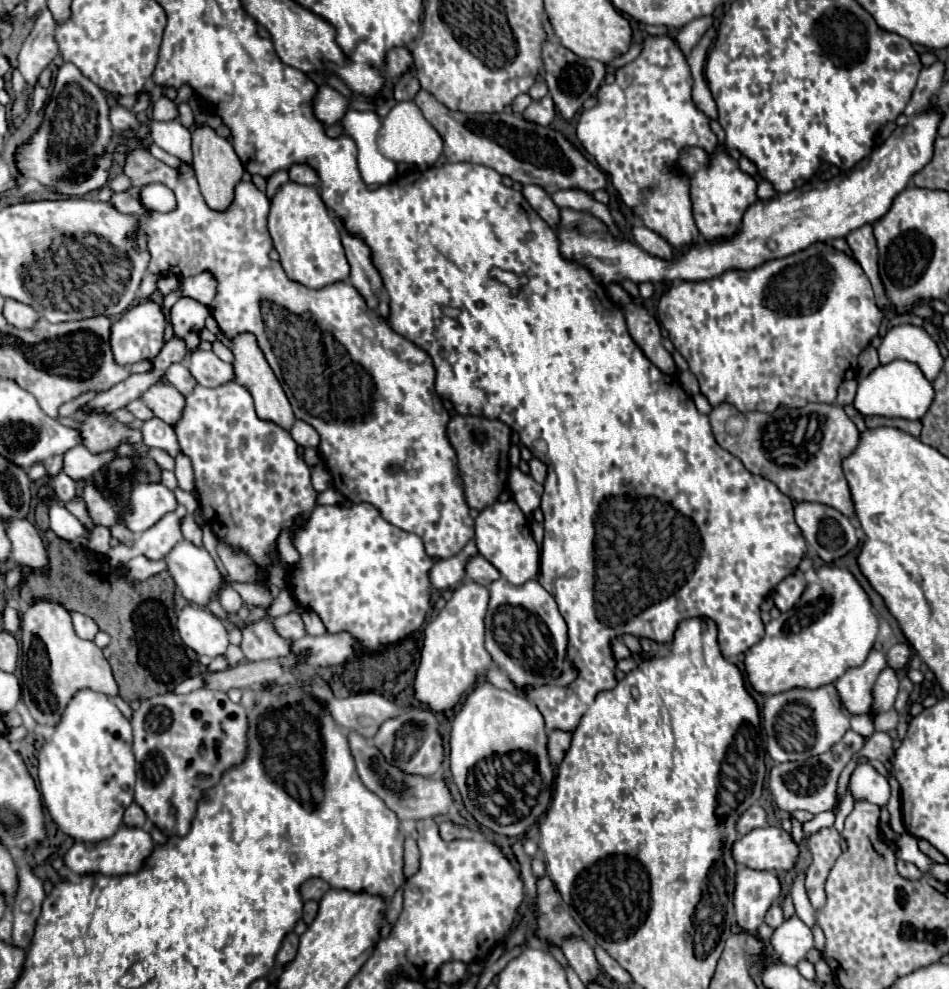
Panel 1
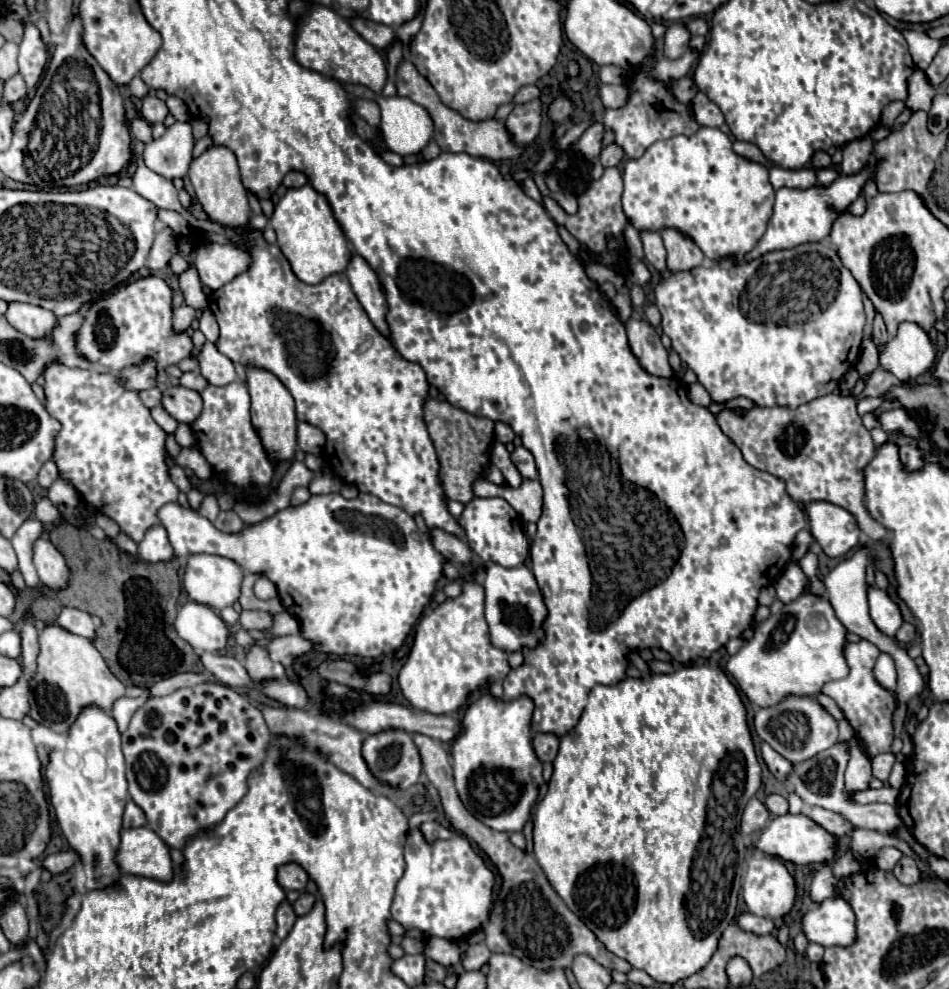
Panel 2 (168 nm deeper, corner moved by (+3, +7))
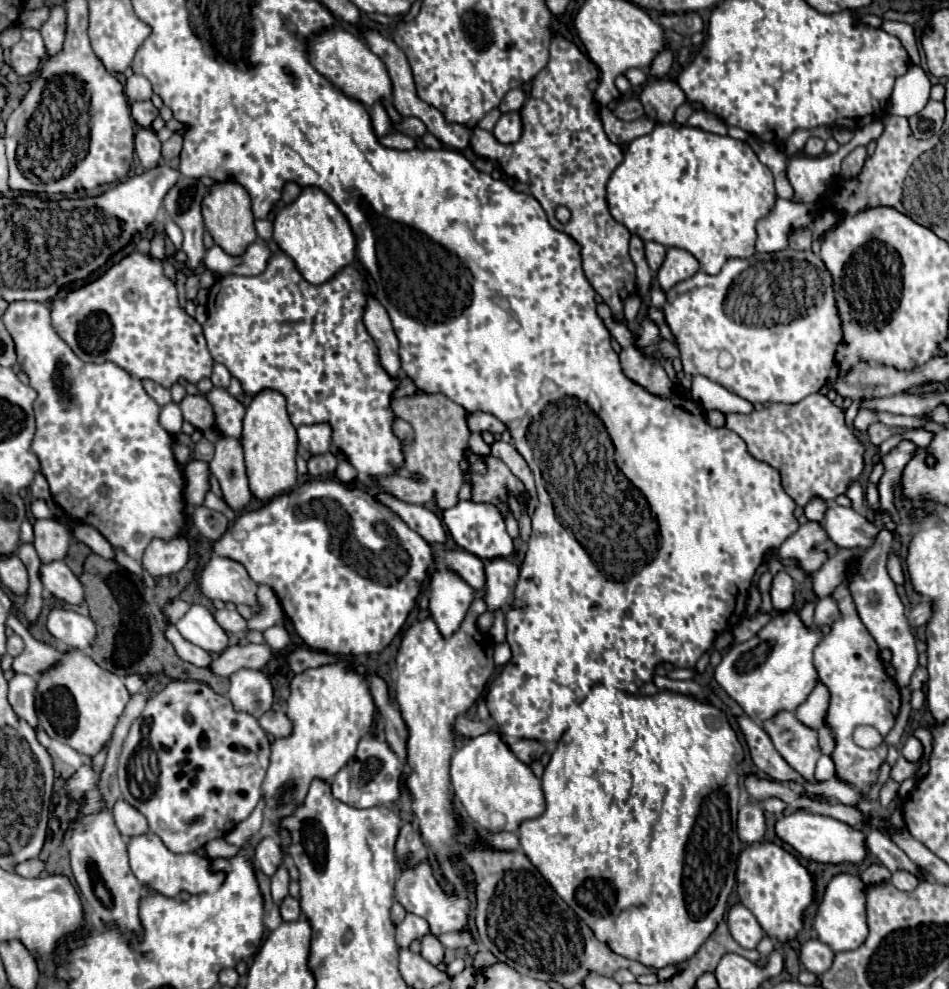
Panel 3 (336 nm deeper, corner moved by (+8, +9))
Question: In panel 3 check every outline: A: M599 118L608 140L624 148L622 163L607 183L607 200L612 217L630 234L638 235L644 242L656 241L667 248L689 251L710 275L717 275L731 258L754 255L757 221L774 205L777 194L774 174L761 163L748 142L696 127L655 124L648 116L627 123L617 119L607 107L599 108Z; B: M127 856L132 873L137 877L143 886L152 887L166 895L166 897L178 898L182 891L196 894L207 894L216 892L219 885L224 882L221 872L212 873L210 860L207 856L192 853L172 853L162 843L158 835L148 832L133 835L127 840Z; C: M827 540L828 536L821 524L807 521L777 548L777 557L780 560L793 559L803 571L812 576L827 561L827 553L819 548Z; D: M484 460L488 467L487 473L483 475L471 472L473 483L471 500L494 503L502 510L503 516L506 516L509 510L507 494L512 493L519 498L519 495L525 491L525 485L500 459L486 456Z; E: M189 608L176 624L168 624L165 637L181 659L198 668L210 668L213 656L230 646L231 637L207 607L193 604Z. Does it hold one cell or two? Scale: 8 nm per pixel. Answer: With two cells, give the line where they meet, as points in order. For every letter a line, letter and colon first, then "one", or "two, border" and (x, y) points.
A: two, border (655, 124), (649, 132), (634, 138), (624, 149)
B: one
C: one
D: one
E: two, border (175, 624), (174, 627), (184, 638), (213, 655)

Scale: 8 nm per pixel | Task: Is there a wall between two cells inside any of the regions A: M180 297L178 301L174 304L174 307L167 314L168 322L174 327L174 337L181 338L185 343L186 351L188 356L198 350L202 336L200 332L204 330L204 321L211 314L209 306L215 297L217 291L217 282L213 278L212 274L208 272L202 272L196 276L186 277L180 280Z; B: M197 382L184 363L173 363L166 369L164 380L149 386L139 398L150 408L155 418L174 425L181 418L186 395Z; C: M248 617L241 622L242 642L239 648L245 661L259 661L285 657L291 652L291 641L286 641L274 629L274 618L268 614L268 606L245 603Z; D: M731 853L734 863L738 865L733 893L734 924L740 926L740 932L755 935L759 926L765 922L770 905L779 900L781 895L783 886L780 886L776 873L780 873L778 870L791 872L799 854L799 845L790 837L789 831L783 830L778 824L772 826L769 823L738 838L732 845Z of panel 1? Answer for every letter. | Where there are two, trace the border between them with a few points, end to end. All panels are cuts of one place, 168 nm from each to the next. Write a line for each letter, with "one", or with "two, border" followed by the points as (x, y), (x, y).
A: two, border (180, 297), (192, 297), (208, 307)
B: two, border (164, 380), (175, 387), (185, 396)
C: one
D: two, border (738, 866), (742, 864), (752, 869), (776, 872)

